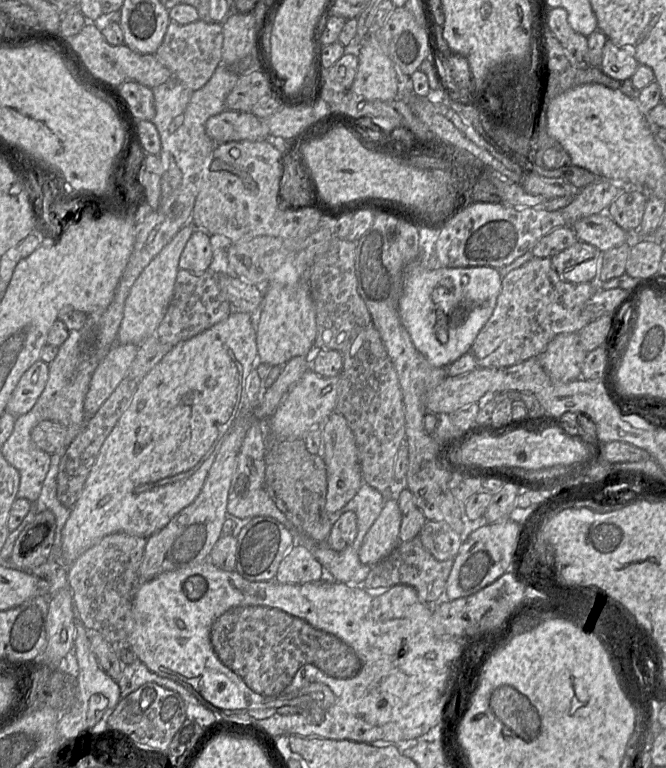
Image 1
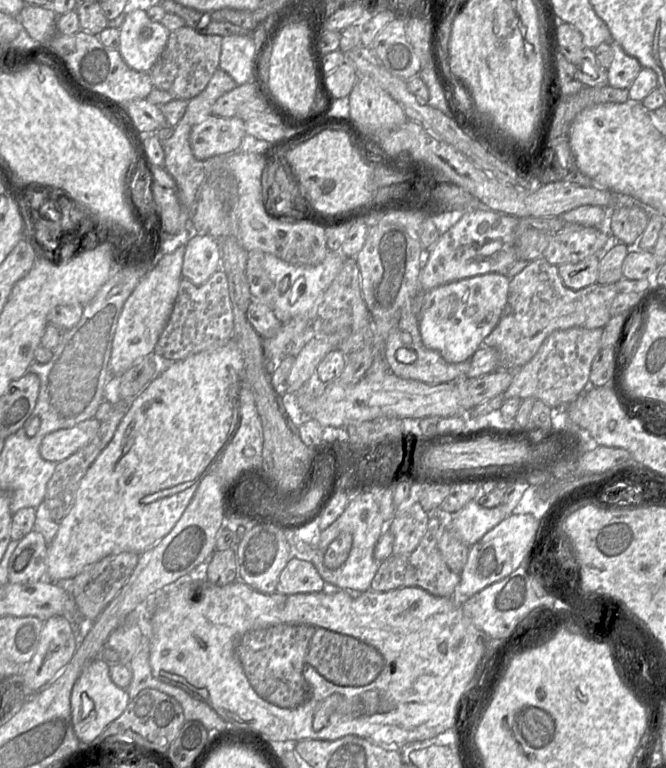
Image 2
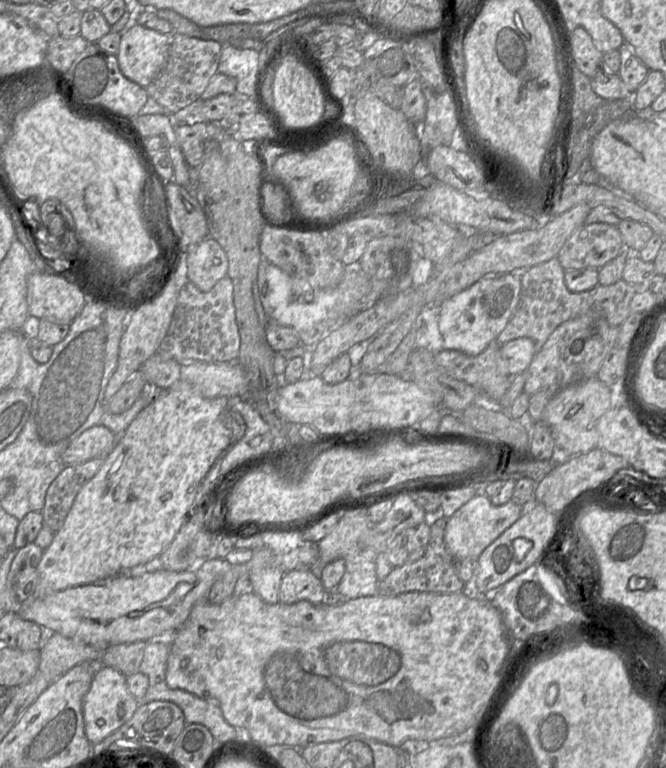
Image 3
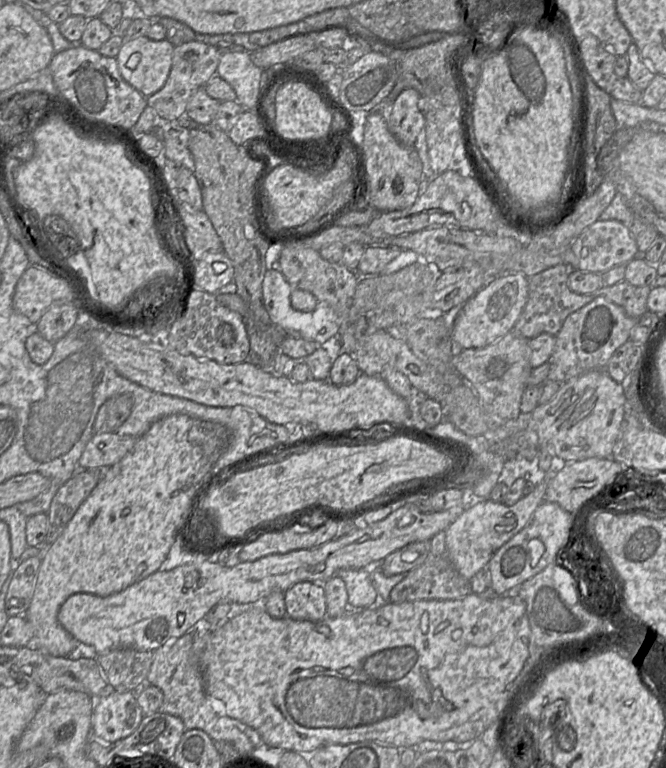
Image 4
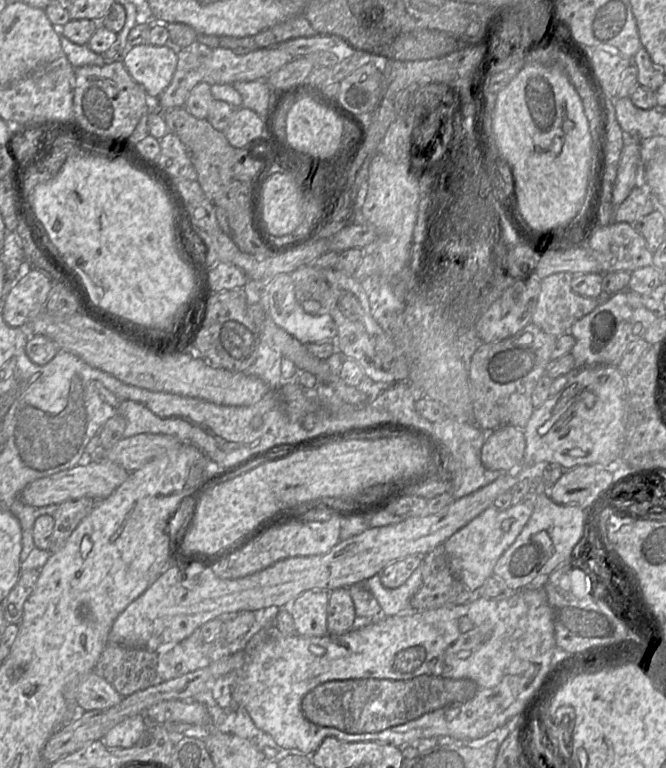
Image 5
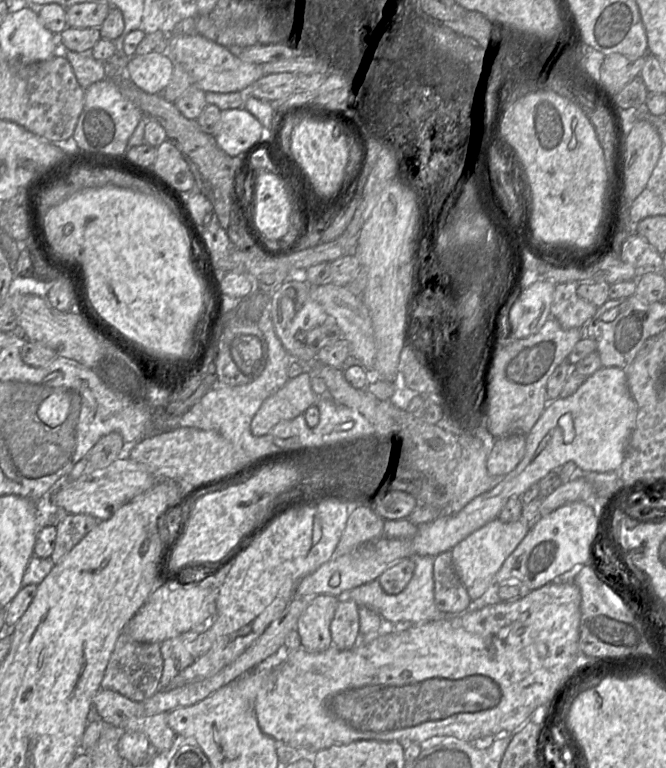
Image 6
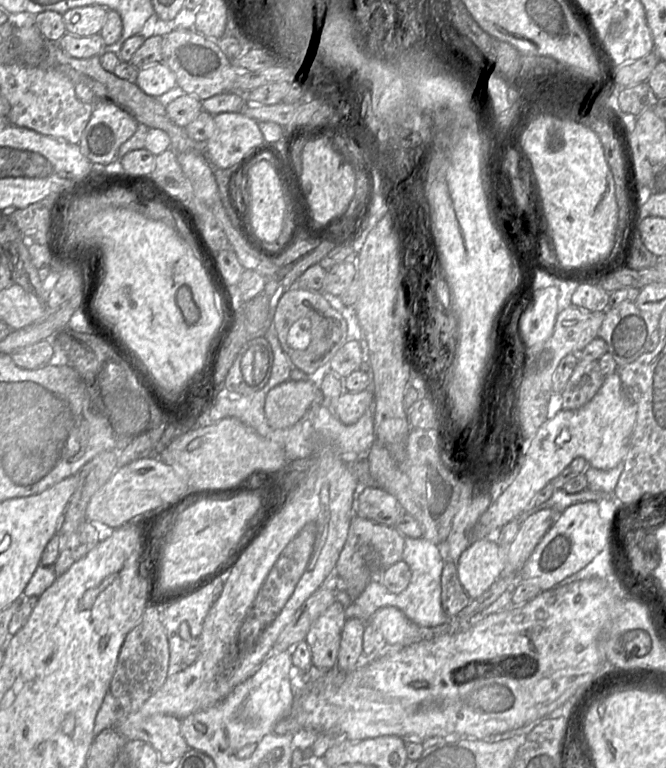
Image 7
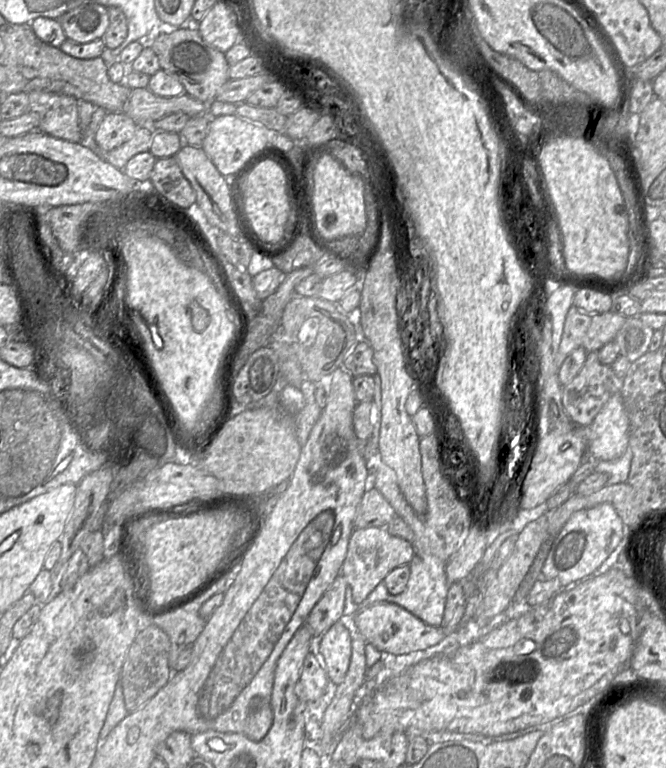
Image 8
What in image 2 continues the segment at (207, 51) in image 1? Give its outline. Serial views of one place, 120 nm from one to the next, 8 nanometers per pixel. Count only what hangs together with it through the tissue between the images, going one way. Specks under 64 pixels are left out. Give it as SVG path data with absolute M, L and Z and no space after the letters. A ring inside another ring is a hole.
M186 26L170 32L163 52L149 72L153 86L177 99L189 101L196 97L219 67L221 42L220 36L205 35Z

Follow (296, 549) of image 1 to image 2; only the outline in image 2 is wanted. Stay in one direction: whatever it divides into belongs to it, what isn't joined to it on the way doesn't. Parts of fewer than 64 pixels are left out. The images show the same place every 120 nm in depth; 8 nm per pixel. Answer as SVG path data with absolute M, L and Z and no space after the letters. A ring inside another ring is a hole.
M292 557L279 576L276 592L280 594L322 592L324 583L313 563Z

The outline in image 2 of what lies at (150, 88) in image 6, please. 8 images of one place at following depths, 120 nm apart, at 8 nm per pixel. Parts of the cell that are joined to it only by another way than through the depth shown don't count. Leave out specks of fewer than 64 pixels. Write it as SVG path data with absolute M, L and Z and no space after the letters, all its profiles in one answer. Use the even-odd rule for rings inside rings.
M146 11L129 13L120 29L119 52L133 70L149 73L163 52L170 32L149 19Z

